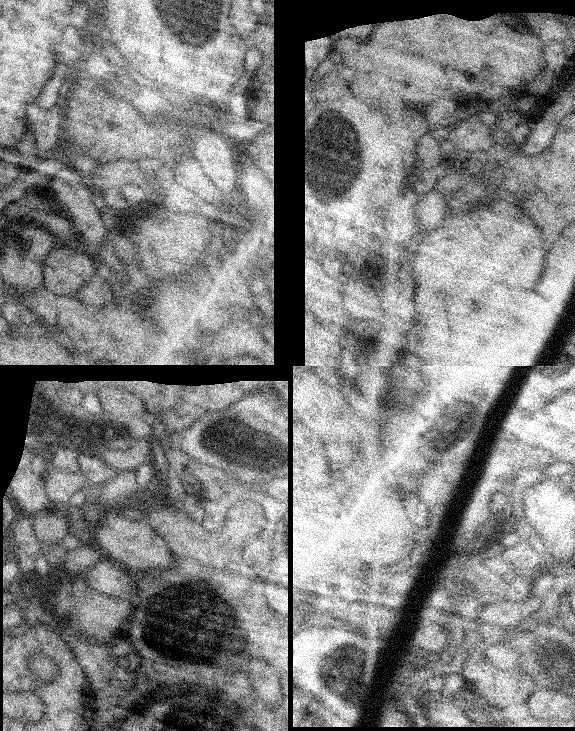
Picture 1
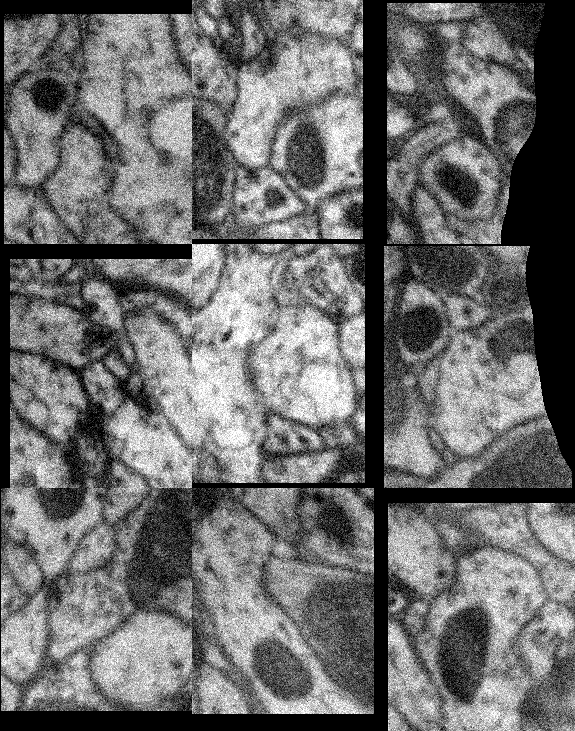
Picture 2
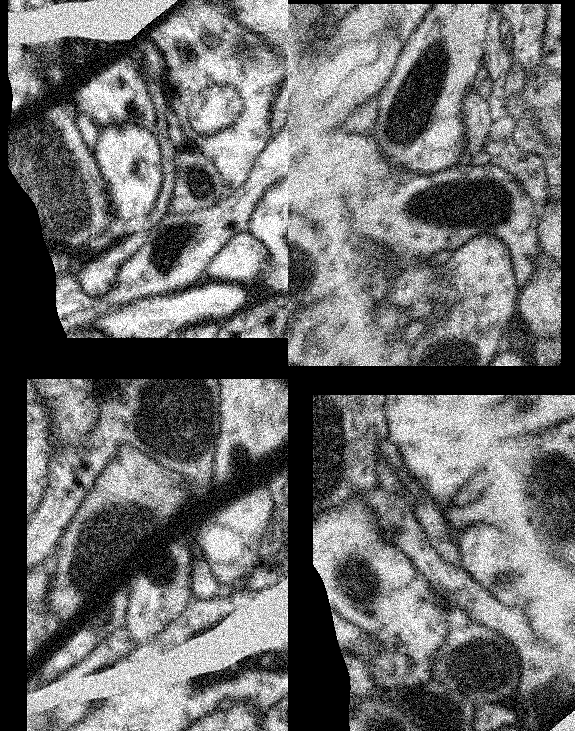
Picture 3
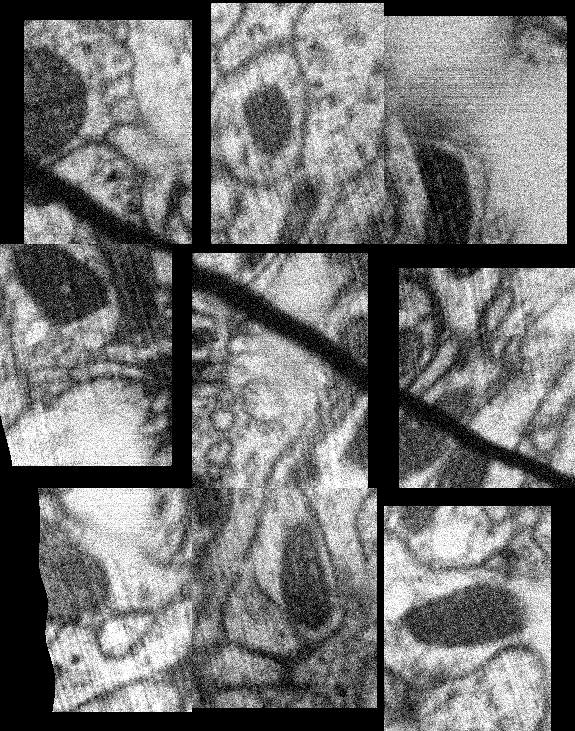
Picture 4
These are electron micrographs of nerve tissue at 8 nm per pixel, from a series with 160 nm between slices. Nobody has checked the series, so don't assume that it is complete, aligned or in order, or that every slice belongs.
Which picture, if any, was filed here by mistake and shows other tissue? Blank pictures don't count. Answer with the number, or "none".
1

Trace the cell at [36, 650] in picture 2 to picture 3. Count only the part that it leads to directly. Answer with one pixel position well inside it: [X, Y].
[502, 564]

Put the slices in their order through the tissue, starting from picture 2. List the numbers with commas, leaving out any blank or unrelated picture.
2, 3, 4

